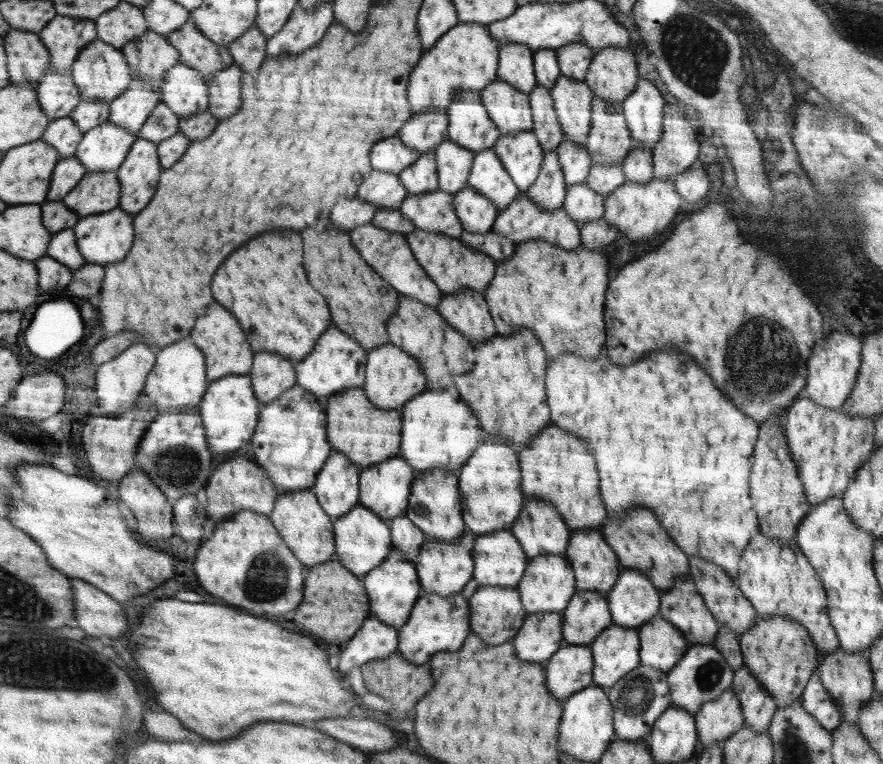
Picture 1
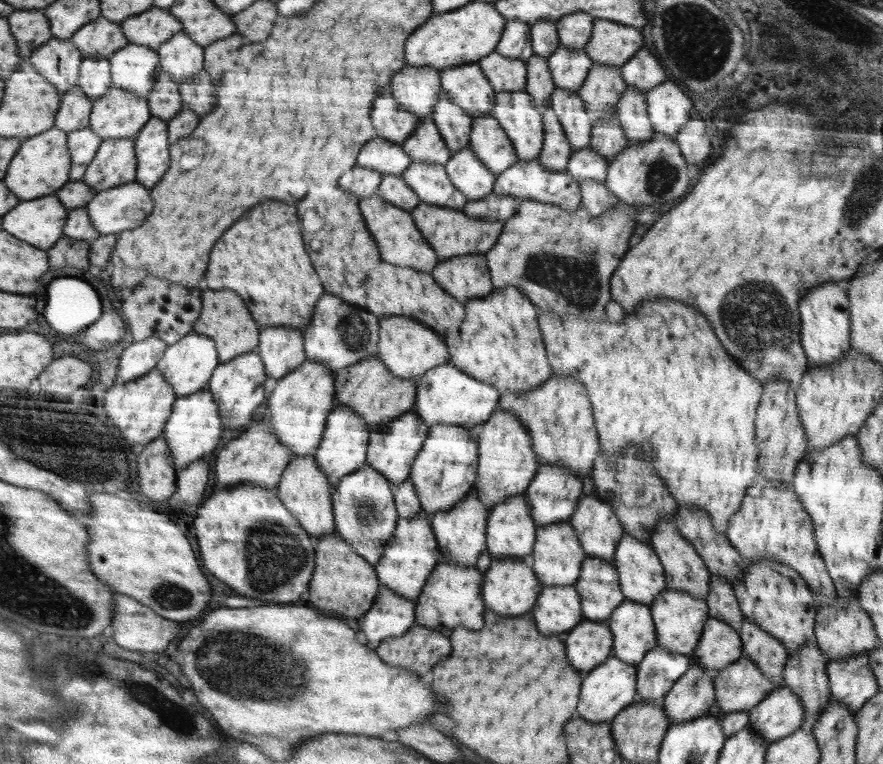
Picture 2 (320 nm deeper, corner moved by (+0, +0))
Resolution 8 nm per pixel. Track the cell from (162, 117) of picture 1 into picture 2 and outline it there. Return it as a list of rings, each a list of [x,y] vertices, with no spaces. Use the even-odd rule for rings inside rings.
[[[166,72],[161,73],[159,82],[155,85],[147,98],[151,116],[170,122],[169,120],[184,107],[179,94],[179,86]]]

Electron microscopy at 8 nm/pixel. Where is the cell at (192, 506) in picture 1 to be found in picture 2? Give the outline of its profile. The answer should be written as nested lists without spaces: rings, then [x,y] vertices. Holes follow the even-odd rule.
[[[206,458],[195,460],[183,468],[179,474],[178,484],[180,484],[180,492],[176,492],[176,494],[180,496],[182,502],[186,502],[186,504],[200,502],[204,496],[204,490],[208,486],[208,462],[206,462]]]

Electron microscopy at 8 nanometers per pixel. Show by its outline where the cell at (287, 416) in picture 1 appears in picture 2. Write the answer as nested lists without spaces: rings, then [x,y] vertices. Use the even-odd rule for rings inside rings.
[[[307,360],[302,366],[295,368],[290,374],[277,380],[276,388],[268,399],[266,421],[270,422],[275,435],[280,442],[285,444],[293,452],[294,456],[315,456],[322,444],[323,436],[327,428],[327,420],[334,410],[334,374],[332,369],[325,367],[324,363]]]

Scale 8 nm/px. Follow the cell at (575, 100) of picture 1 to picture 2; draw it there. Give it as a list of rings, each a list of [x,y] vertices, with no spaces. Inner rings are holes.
[[[562,46],[547,58],[547,64],[556,89],[574,93],[583,87],[593,65],[584,49],[570,50]]]

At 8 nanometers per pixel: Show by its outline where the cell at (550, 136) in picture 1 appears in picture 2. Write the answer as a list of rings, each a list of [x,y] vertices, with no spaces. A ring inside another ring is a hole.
[[[533,54],[527,64],[527,82],[525,92],[532,98],[540,113],[550,107],[552,92],[556,86],[552,80],[547,58]]]

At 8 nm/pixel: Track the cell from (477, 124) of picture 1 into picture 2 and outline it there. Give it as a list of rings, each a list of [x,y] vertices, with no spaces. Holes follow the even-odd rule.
[[[479,64],[448,68],[442,76],[442,90],[451,101],[468,111],[470,116],[491,115],[495,92],[484,78]]]

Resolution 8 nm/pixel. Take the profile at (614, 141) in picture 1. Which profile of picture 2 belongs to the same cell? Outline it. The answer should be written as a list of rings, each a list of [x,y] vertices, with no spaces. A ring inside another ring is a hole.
[[[602,64],[591,66],[587,81],[577,94],[584,102],[592,124],[596,124],[598,119],[617,118],[617,104],[626,88],[618,68]]]

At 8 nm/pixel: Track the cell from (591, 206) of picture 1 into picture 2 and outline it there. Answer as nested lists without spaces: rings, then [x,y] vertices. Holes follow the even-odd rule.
[[[588,145],[572,151],[566,170],[578,184],[589,180],[604,183],[608,165],[609,161]]]

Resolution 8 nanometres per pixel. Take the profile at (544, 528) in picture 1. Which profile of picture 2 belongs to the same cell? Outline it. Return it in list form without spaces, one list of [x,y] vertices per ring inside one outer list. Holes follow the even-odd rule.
[[[544,464],[524,492],[536,525],[568,522],[579,504],[582,482],[567,468]]]

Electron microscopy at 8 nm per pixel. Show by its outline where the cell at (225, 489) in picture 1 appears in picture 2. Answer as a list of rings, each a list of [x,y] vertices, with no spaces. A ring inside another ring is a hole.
[[[266,420],[249,425],[244,434],[234,438],[216,460],[216,488],[232,488],[242,483],[254,483],[269,489],[278,486],[284,468],[288,466],[293,452],[280,442],[270,422]]]

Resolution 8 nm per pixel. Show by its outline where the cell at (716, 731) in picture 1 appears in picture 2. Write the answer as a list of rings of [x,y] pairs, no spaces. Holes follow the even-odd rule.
[[[743,656],[719,670],[713,685],[715,702],[726,714],[749,711],[777,686],[772,679],[762,674],[755,662]]]

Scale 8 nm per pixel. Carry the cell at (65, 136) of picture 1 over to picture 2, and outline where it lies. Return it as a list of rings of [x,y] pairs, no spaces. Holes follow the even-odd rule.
[[[78,86],[62,94],[62,106],[55,116],[55,128],[67,134],[88,128],[92,103]]]

